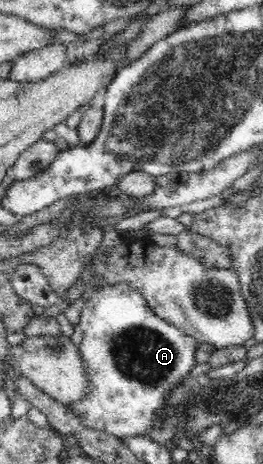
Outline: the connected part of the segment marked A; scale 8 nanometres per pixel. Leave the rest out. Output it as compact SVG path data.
M125 283L112 285L93 292L80 313L79 327L82 341L79 347L88 374L86 395L70 408L87 428L102 430L119 438L145 436L158 422L158 411L165 409L171 389L189 378L191 368L197 364L195 354L200 342L179 327L159 318L139 294Z

